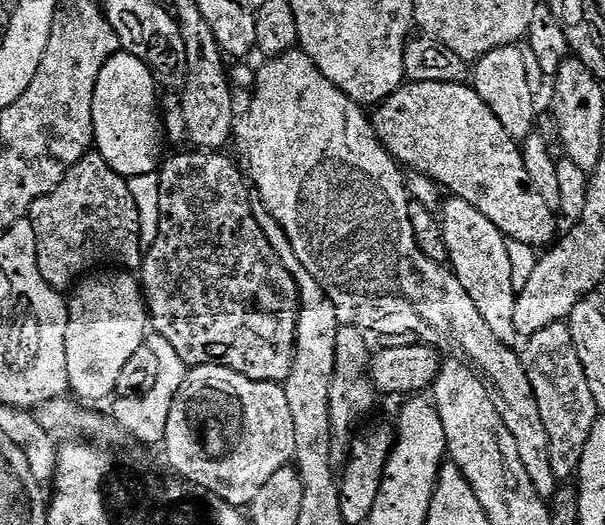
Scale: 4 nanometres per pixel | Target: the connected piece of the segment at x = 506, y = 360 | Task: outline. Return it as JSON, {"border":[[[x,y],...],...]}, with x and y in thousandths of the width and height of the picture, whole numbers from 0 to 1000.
{"border":[[[481,97],[478,101],[464,101],[461,109],[448,109],[438,118],[441,124],[425,133],[420,158],[417,164],[417,175],[420,175],[420,187],[413,192],[413,232],[407,238],[407,291],[413,297],[413,330],[410,322],[410,337],[417,347],[418,358],[423,362],[426,358],[426,368],[433,373],[433,383],[440,389],[440,398],[448,406],[450,411],[460,419],[458,434],[464,442],[471,444],[473,453],[483,463],[483,478],[489,478],[489,493],[496,493],[496,501],[502,501],[502,509],[509,509],[509,516],[516,524],[516,531],[522,531],[522,539],[529,539],[529,547],[536,547],[536,554],[549,570],[549,577],[559,589],[559,610],[567,621],[585,621],[590,627],[600,630],[610,630],[613,634],[633,634],[635,640],[645,642],[638,646],[671,646],[676,634],[686,634],[689,648],[693,651],[714,657],[719,661],[732,661],[731,657],[739,657],[744,665],[759,665],[764,674],[774,682],[775,693],[782,697],[785,705],[800,720],[805,735],[813,737],[813,754],[823,775],[823,789],[826,798],[833,798],[833,813],[840,813],[840,821],[846,821],[846,836],[853,836],[853,859],[860,859],[860,874],[866,880],[866,897],[873,897],[873,912],[879,912],[879,928],[886,928],[886,935],[893,941],[894,947],[909,950],[914,949],[912,943],[921,931],[926,931],[926,920],[916,910],[916,899],[912,897],[912,882],[909,880],[909,861],[906,859],[906,821],[899,821],[899,798],[893,798],[893,773],[886,768],[886,752],[879,745],[879,730],[873,730],[873,714],[866,691],[863,690],[861,678],[845,659],[835,657],[821,650],[813,638],[813,629],[807,623],[807,615],[800,615],[798,604],[793,602],[793,592],[787,592],[787,577],[780,577],[780,568],[774,564],[774,554],[767,554],[767,547],[760,547],[760,531],[745,516],[742,510],[732,509],[726,499],[707,493],[698,482],[696,470],[691,467],[691,457],[684,451],[684,442],[681,440],[681,425],[678,423],[678,387],[681,381],[679,370],[671,370],[671,345],[664,339],[666,324],[661,320],[656,307],[645,297],[643,288],[625,270],[625,261],[618,255],[618,242],[610,221],[605,223],[602,217],[600,202],[590,200],[582,189],[575,189],[575,181],[569,181],[569,173],[562,173],[557,166],[549,160],[549,156],[540,150],[536,141],[522,128],[522,120],[514,112],[509,103],[498,97]]]}

